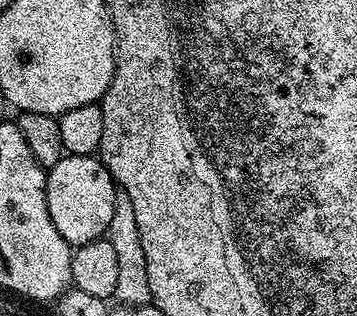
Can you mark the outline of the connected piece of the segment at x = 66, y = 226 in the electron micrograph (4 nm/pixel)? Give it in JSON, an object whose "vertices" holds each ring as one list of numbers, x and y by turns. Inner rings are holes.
{"vertices":[[63,155,47,172,47,205,49,218,57,226,57,234,72,246,88,244,106,237,109,221,113,218,117,185,109,170,94,156]]}

